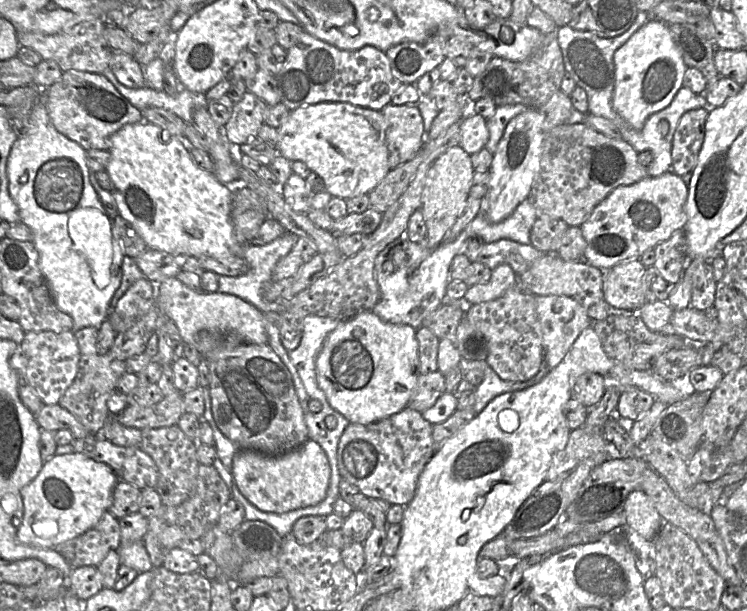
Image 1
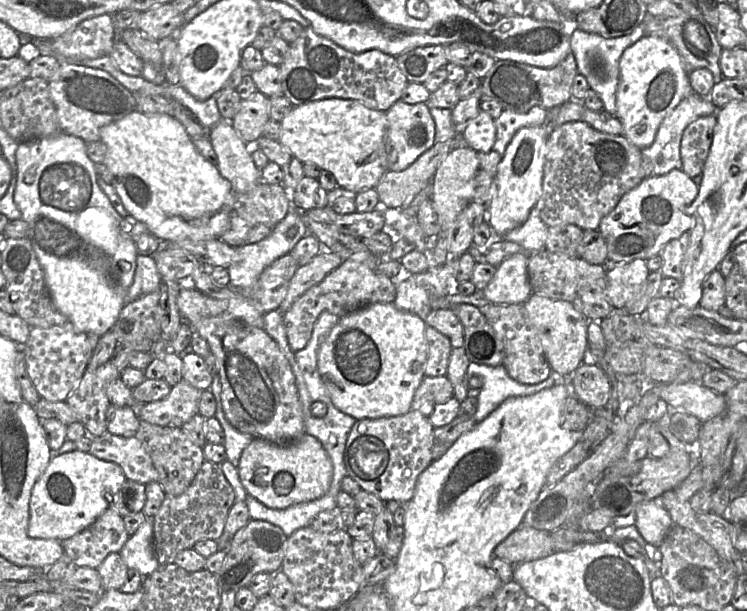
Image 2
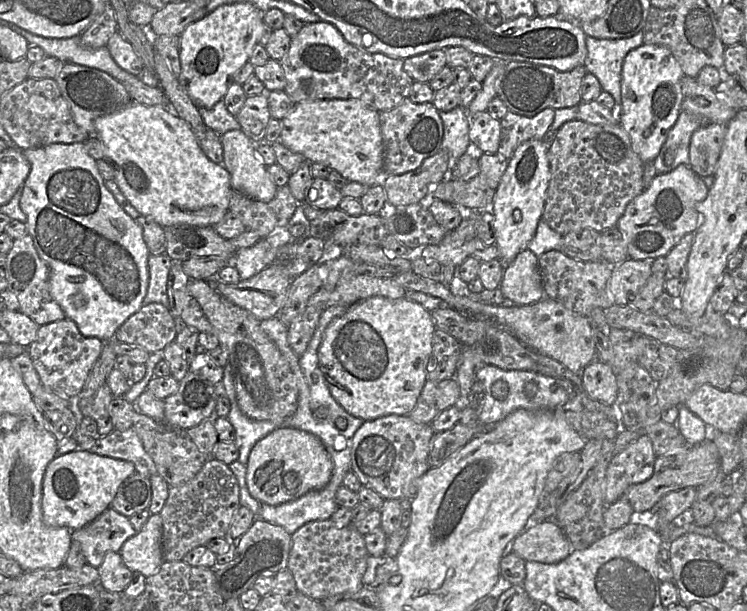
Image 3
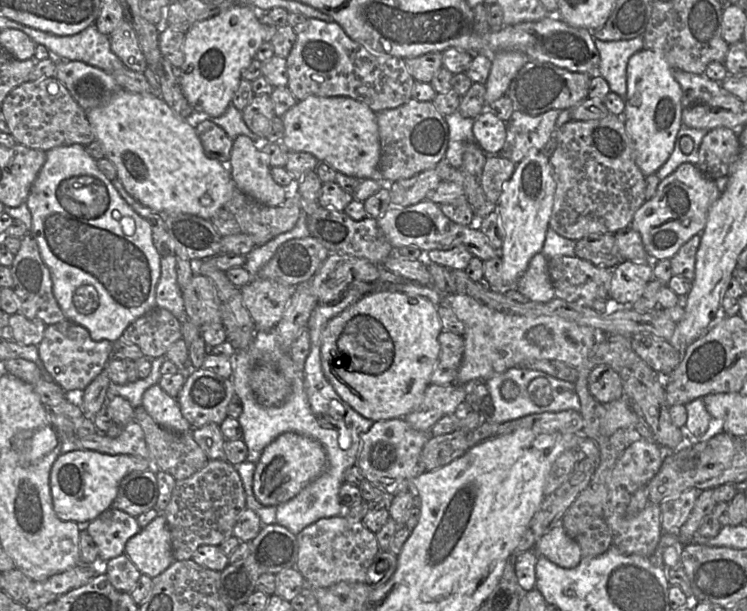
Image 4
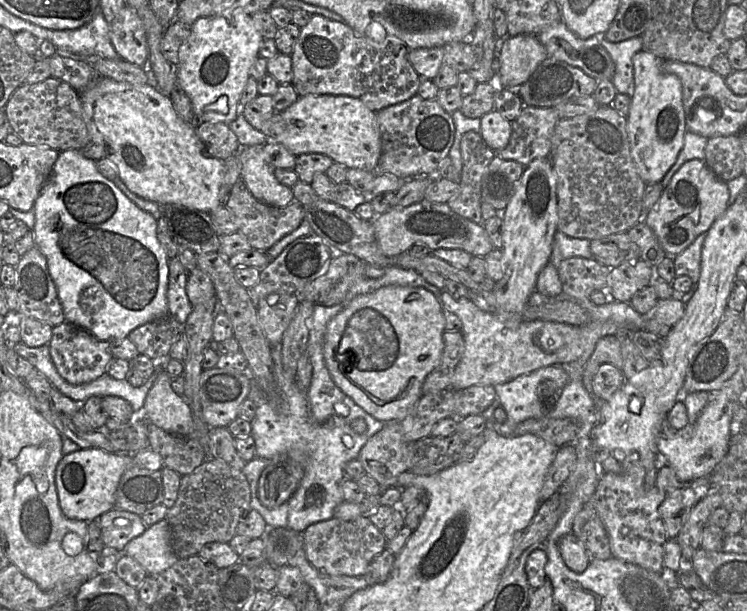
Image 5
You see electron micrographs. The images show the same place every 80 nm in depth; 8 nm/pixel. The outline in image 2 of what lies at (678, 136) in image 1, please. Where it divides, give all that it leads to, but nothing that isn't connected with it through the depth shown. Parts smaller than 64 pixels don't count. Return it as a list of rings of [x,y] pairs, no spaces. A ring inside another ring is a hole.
[[[715,115],[701,116],[684,130],[680,143],[682,170],[696,181],[699,180],[711,147]]]

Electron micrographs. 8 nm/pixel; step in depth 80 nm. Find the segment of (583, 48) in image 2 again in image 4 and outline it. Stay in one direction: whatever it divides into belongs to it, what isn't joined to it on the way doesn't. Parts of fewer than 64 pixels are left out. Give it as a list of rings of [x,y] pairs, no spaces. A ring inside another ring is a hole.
[[[643,36],[618,41],[595,39],[595,45],[600,56],[598,74],[606,79],[611,92],[625,100],[628,61],[632,55],[644,49]]]

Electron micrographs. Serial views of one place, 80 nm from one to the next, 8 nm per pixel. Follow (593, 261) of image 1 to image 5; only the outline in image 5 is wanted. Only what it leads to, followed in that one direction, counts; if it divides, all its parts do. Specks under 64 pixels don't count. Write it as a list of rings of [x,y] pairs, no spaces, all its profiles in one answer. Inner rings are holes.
[[[692,159],[685,162],[673,175],[659,200],[644,214],[641,221],[653,230],[667,256],[675,257],[700,234],[706,233],[729,205],[730,191],[727,182],[718,178],[704,160]]]

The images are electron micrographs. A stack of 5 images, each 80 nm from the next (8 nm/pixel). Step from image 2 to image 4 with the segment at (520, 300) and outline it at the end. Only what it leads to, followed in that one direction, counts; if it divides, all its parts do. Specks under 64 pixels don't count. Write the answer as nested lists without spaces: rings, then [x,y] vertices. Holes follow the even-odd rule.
[[[541,253],[534,255],[515,288],[530,301],[546,303],[553,300],[555,290],[549,275],[548,259]]]

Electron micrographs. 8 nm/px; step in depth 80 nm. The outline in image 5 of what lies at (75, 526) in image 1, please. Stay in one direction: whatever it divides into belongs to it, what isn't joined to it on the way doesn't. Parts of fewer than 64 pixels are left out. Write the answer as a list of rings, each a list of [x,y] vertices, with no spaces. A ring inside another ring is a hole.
[[[149,446],[138,453],[113,454],[99,448],[88,448],[64,455],[55,474],[59,505],[63,514],[69,519],[90,522],[115,508],[116,491],[121,477],[135,465],[151,471],[161,471],[164,468],[160,454]]]

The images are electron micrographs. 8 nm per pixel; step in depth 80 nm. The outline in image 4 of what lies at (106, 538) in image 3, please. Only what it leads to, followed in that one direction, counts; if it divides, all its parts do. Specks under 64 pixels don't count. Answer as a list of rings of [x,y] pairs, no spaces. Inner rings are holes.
[[[111,507],[87,524],[86,530],[98,547],[98,557],[109,561],[123,554],[128,540],[142,528],[136,517]]]

